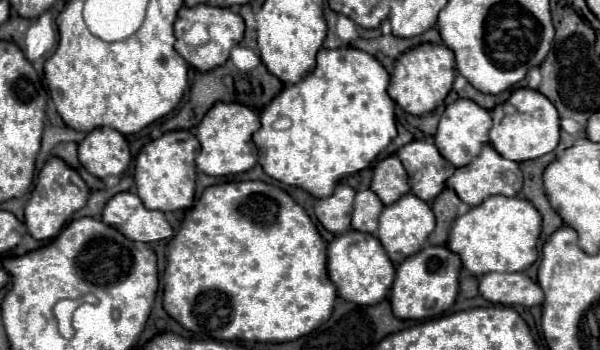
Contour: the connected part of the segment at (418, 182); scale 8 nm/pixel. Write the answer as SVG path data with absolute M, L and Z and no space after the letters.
M415 139L403 145L397 151L397 157L409 175L411 193L423 201L435 199L443 191L445 181L455 173L455 167L439 155L431 141Z

